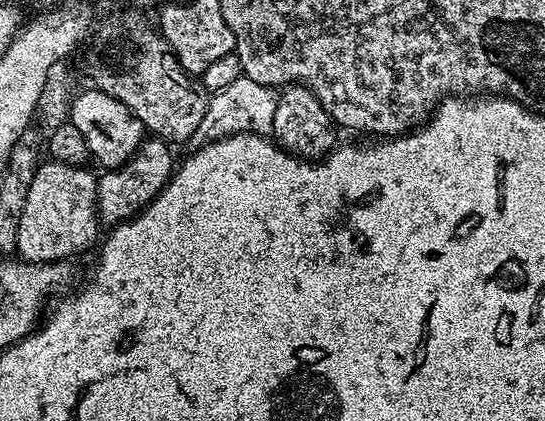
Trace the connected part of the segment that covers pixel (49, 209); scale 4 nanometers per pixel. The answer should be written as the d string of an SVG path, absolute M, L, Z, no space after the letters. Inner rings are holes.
M46 160L32 176L24 212L20 216L16 254L23 262L49 264L70 260L99 237L98 178L87 167L72 162Z

